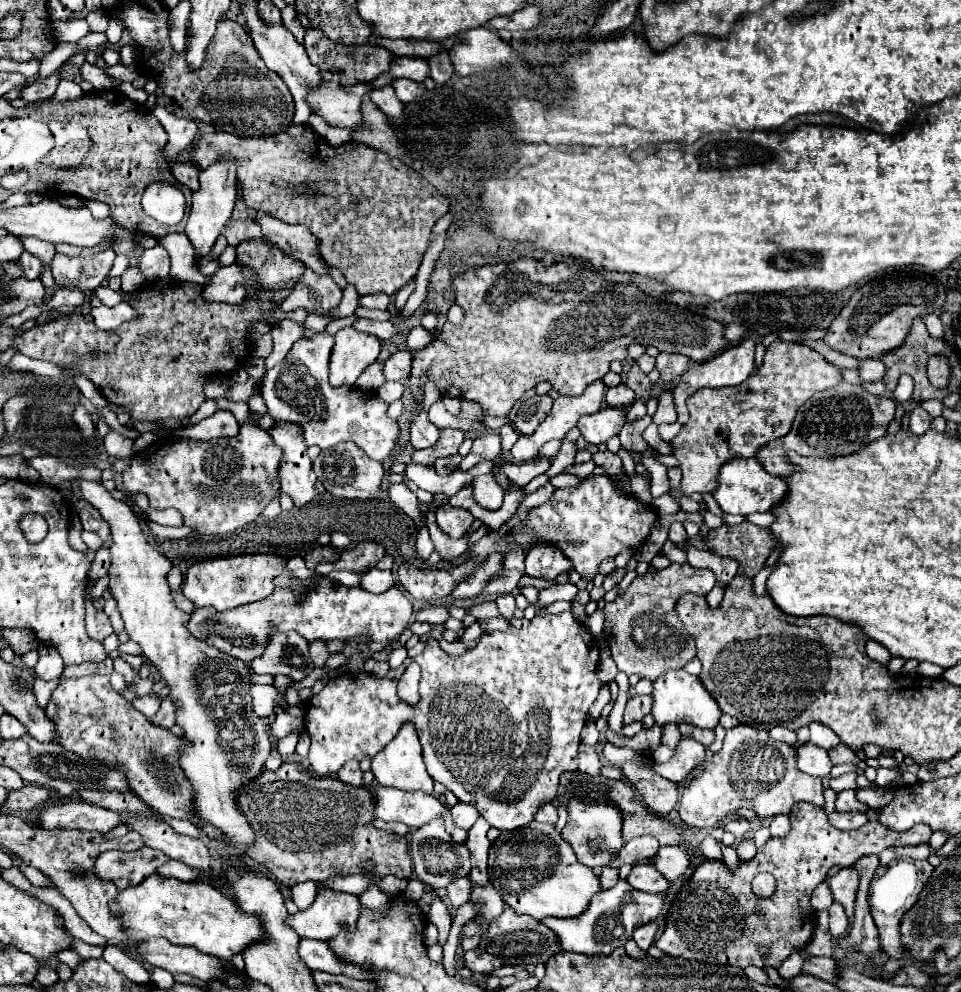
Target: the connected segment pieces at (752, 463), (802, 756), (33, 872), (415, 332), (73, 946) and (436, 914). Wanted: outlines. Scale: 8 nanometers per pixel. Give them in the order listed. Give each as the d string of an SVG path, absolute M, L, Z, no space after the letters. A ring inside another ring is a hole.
M732 458L732 462L726 462L720 468L718 486L712 490L714 500L722 508L722 512L728 514L750 514L750 512L768 512L772 506L786 494L786 482L780 476L772 476L766 470L760 468L760 464L754 458Z
M808 742L796 750L796 764L798 764L798 770L802 770L810 776L818 776L818 778L826 778L832 768L828 752L824 748L814 746L812 742Z
M20 862L18 868L20 868L20 872L22 872L34 886L52 886L52 884L48 882L48 878L44 878L44 874L40 874L40 870L28 866L26 862Z
M414 326L414 328L408 332L406 346L408 346L410 350L422 350L422 348L428 346L430 338L432 338L432 336L430 336L430 332L428 332L426 328L422 328L422 326Z
M72 938L72 942L70 942L70 950L74 950L78 956L82 956L82 958L98 958L98 956L102 956L102 946L92 946L92 944L86 944L86 942L82 942L82 940L78 940L78 938Z
M436 898L430 906L430 912L428 912L428 920L438 928L438 942L444 944L446 938L448 938L448 930L450 930L450 924L452 924L452 910L448 908L448 904L440 898Z

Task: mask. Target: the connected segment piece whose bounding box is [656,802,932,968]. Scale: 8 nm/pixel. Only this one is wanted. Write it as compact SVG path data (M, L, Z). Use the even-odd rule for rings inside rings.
M808 802L793 806L789 818L790 832L782 838L772 836L758 848L752 860L738 864L736 874L722 860L700 860L666 912L664 932L656 940L662 952L706 964L778 968L794 950L804 948L812 940L816 912L810 906L810 896L832 866L852 868L854 862L868 854L880 854L894 846L918 846L928 842L932 834L924 824L916 824L906 832L894 832L878 820L868 820L862 828L852 832L840 832L830 826L822 808ZM760 872L770 872L776 878L776 892L770 898L760 898L752 892L750 884ZM760 948L768 948L768 956L762 956Z

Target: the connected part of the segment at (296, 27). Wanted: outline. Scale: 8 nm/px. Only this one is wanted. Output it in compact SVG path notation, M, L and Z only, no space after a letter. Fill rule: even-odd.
M288 4L284 10L282 10L282 24L294 34L294 38L296 38L296 42L300 42L300 44L304 44L304 26L300 24L300 20L298 20L298 16L296 16L296 8L292 6L292 4Z

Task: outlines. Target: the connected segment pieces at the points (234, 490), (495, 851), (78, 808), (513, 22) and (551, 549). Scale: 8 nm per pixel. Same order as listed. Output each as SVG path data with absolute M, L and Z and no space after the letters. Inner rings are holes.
M246 422L246 424L240 426L240 436L234 436L234 438L214 438L214 440L196 442L196 444L192 444L190 440L180 440L176 444L176 450L166 450L166 442L160 442L156 446L150 446L142 454L136 454L132 458L130 466L122 472L122 478L124 478L124 488L128 488L128 490L140 490L140 492L144 492L148 496L150 508L156 508L156 510L176 508L182 514L182 518L184 518L184 526L188 526L192 530L192 534L230 534L230 532L234 532L234 530L238 530L238 528L242 528L246 524L250 524L268 506L268 502L278 494L278 490L280 490L280 482L276 478L276 466L278 464L280 464L280 448L272 442L270 434L266 430L262 430L262 428L258 428L256 424Z
M530 822L516 834L502 832L490 848L488 874L492 882L500 882L498 890L516 914L528 914L536 920L546 916L572 918L582 914L592 894L600 890L594 870L576 860L574 850L562 840L554 824Z
M86 802L48 804L38 812L38 828L42 830L98 830L110 832L124 820L110 810Z
M530 4L530 6L524 6L518 12L508 14L508 16L492 18L492 22L488 22L488 28L494 28L494 30L506 28L510 32L514 32L514 30L530 30L530 28L540 24L540 18L542 18L542 8L538 4Z
M534 542L526 552L526 574L552 582L560 572L568 570L572 562L552 542Z

